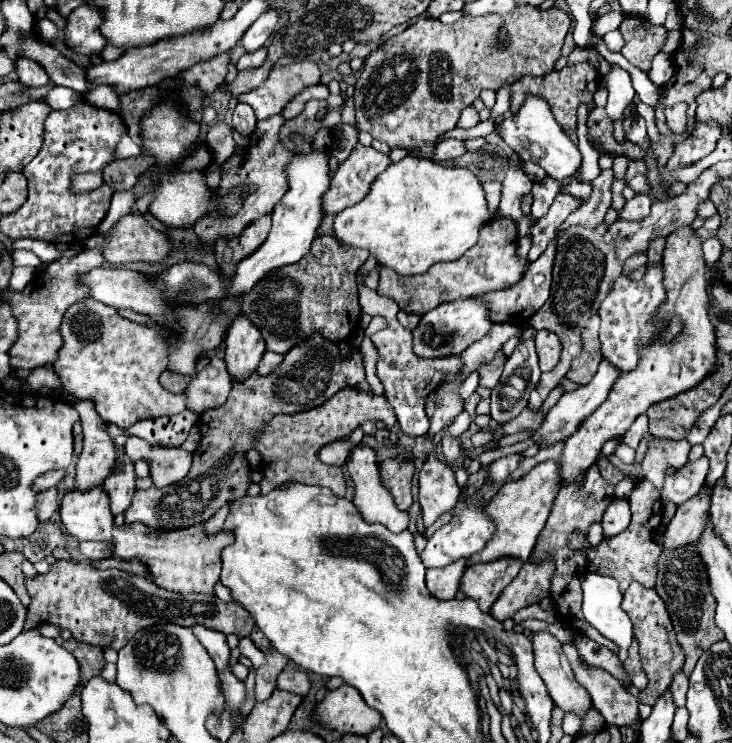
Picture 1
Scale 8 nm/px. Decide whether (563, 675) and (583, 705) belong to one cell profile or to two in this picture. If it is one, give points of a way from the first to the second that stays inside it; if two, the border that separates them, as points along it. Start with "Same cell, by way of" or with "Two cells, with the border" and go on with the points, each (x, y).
Same cell, by way of (569, 690)

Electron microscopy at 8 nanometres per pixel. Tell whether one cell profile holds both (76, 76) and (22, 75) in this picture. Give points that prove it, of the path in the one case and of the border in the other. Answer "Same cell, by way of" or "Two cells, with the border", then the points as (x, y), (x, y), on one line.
Two cells, with the border (22, 57), (32, 58), (39, 62), (47, 71), (51, 84)

